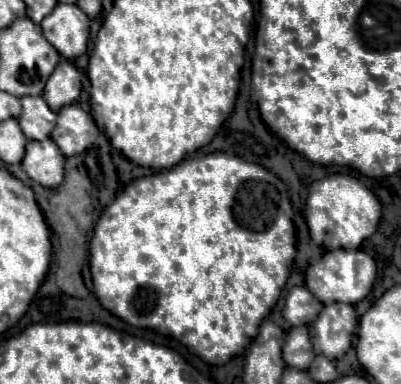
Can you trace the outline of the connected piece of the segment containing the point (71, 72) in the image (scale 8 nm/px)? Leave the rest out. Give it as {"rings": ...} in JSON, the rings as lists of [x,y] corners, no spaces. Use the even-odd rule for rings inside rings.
{"rings":[[[60,60],[60,64],[56,66],[56,70],[52,72],[52,76],[48,78],[48,84],[44,88],[44,100],[48,100],[48,106],[58,112],[62,106],[74,104],[80,96],[80,72],[78,68],[68,62],[68,60]]]}

